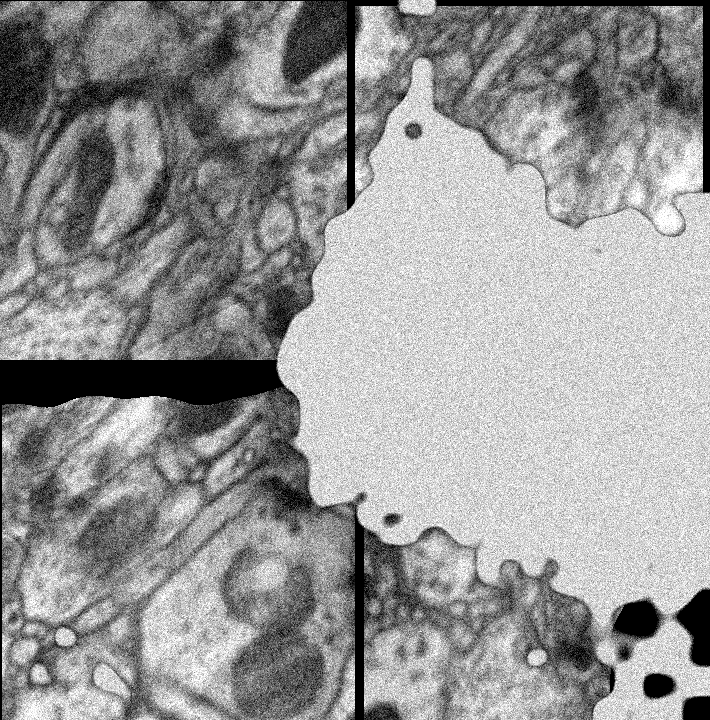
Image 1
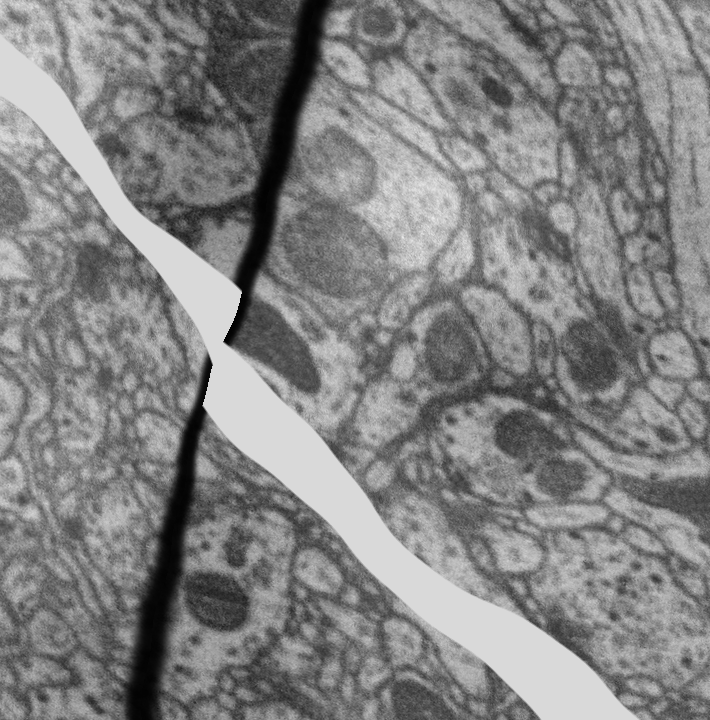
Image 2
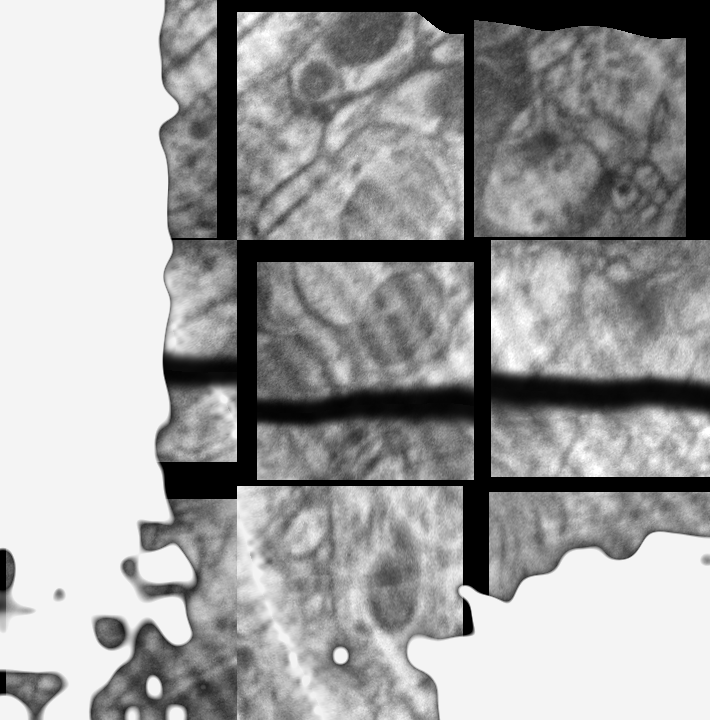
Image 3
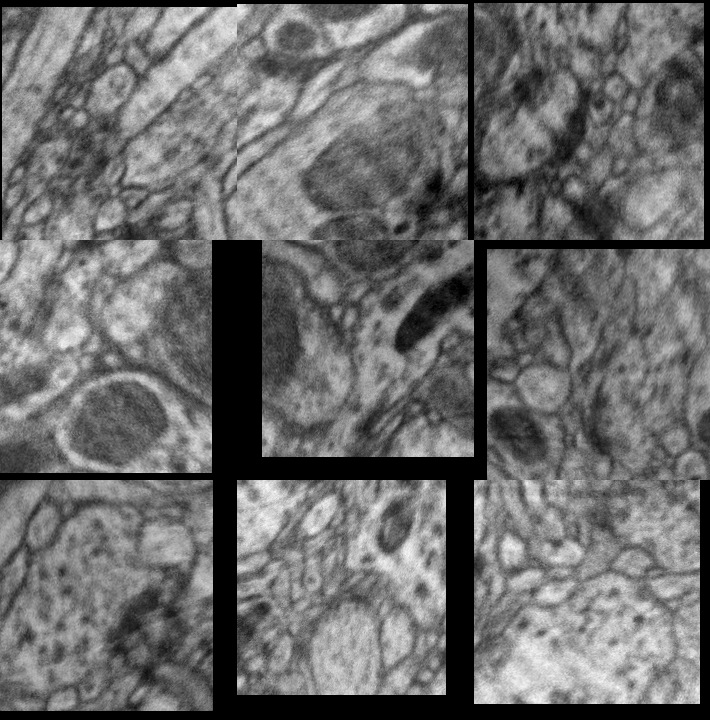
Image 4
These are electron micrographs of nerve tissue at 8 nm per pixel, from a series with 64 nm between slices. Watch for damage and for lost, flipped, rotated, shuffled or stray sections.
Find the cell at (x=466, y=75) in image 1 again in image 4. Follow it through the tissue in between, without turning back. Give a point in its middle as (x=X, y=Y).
(x=541, y=387)

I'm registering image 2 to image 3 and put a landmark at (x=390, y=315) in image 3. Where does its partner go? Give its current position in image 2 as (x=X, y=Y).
(x=349, y=251)

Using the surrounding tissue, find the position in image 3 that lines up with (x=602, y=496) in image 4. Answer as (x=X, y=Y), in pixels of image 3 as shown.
(x=628, y=516)

